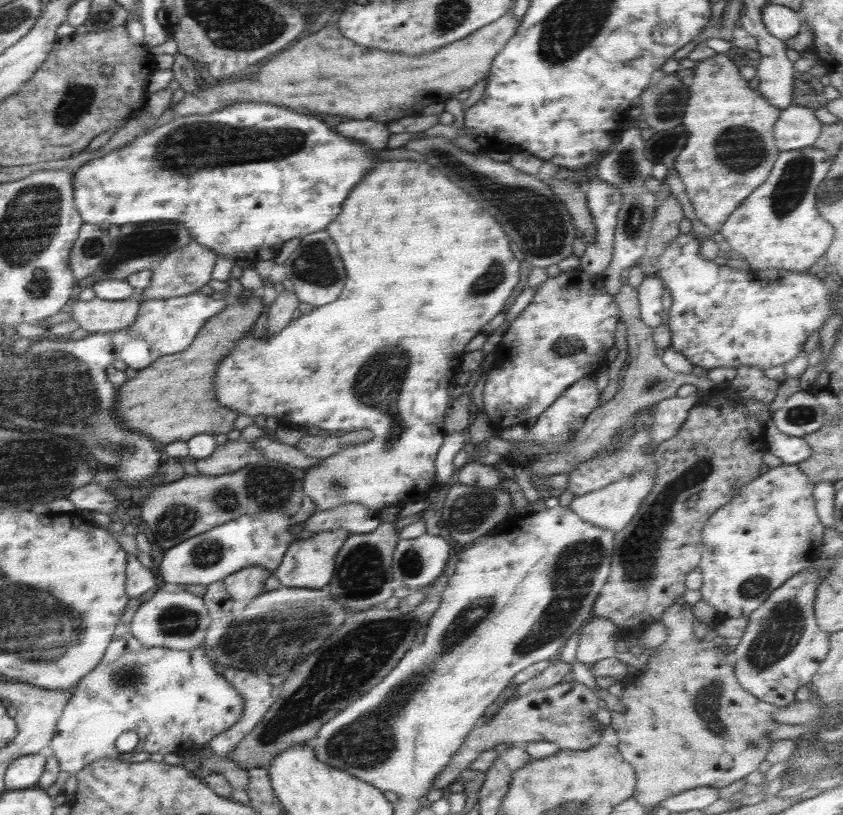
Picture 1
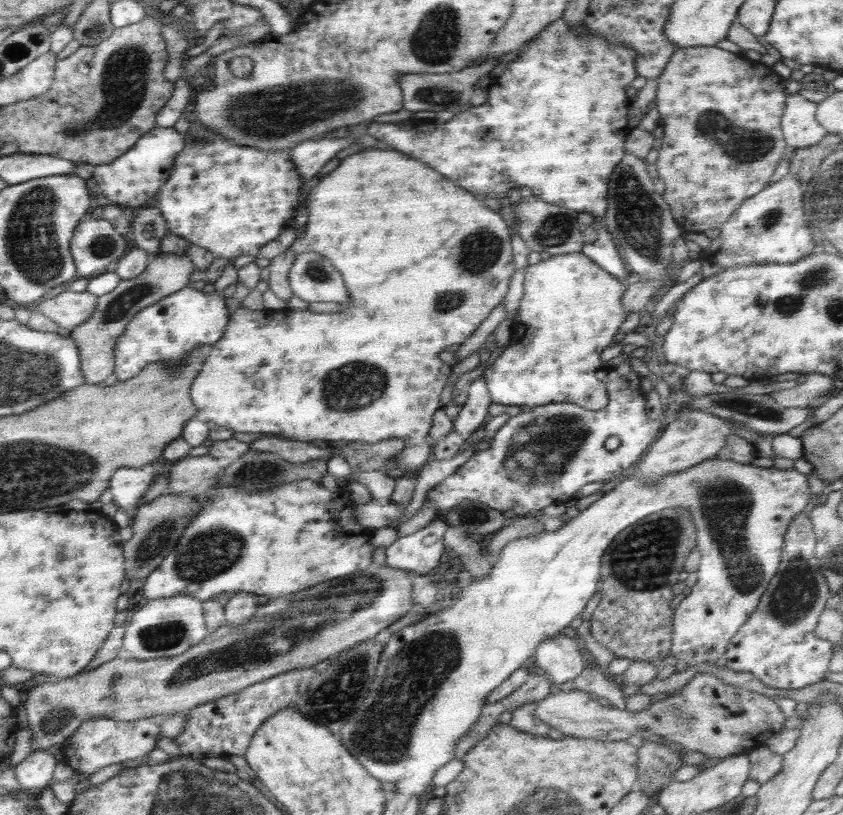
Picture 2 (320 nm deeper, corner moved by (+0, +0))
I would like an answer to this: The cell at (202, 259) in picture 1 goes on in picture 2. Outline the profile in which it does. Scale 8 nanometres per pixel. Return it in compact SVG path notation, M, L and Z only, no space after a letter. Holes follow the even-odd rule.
M186 255L156 256L150 259L148 267L142 274L122 281L112 293L98 297L98 304L90 318L82 326L72 329L69 335L78 344L80 364L86 384L101 385L114 373L114 346L134 316L143 308L159 303L160 300L188 287L190 277L195 270L192 260Z

